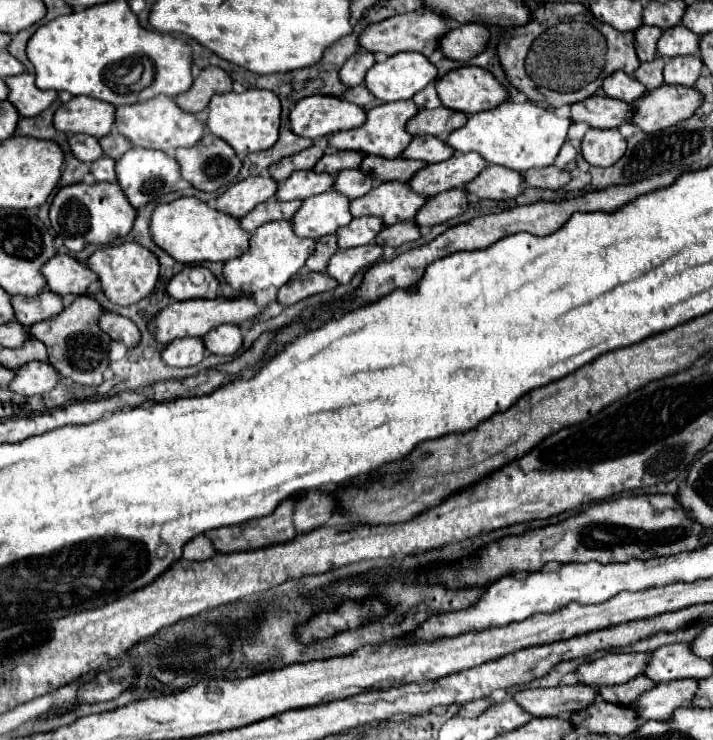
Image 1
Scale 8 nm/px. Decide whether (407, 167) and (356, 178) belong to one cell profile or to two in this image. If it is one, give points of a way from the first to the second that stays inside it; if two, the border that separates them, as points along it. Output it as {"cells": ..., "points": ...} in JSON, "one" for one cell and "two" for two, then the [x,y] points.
{"cells":"two","points":[[360,168],[362,169],[362,171],[368,172],[370,175],[372,175],[374,179],[377,179],[377,182]]}

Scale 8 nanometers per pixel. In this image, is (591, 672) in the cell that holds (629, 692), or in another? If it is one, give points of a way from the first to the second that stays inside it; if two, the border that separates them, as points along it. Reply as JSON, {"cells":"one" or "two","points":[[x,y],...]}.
{"cells":"two","points":[[599,688],[628,683],[628,681],[635,679],[638,675],[644,674]]}

